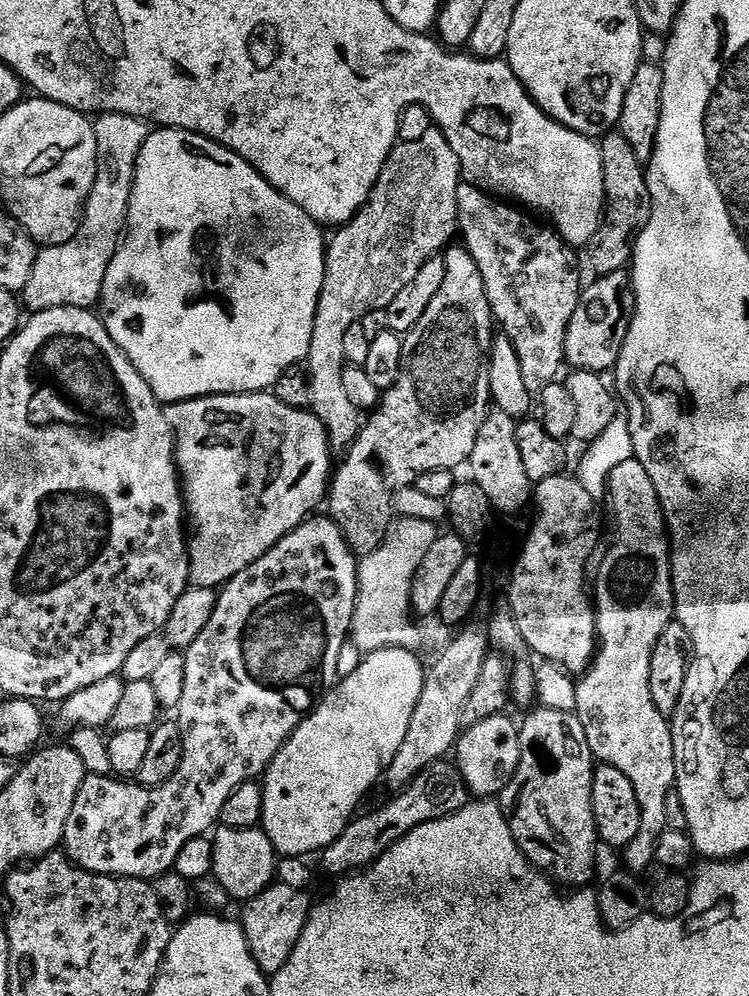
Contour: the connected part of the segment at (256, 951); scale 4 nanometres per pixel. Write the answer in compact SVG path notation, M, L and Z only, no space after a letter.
M273 882L243 905L242 927L250 950L265 974L278 973L290 962L308 926L308 917L312 915L314 900L308 895L305 890L294 890L294 886Z

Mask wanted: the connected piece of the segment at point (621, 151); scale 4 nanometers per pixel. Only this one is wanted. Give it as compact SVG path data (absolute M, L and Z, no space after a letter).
M613 130L599 141L599 146L602 154L602 174L604 175L602 216L606 222L600 224L592 236L592 241L586 246L585 252L588 253L585 256L581 255L578 260L579 267L585 273L588 271L589 277L592 278L622 272L629 267L634 247L632 239L642 216L640 199L643 201L646 196L645 169L624 136L620 135L619 131Z

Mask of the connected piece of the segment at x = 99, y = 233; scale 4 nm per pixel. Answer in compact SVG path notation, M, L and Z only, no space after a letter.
M121 112L97 115L94 127L98 142L96 181L90 190L88 201L84 203L78 235L62 244L45 247L37 255L30 282L22 289L23 303L28 308L32 307L33 313L45 312L48 308L91 309L99 305L108 263L122 238L122 229L128 219L128 203L132 193L132 179L136 173L136 159L146 142L150 128L145 121Z

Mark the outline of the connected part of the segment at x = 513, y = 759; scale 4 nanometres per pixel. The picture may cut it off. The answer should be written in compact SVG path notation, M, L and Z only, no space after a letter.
M505 714L488 716L485 720L477 720L471 726L465 727L459 734L459 739L454 747L455 767L464 780L464 785L468 787L469 793L476 798L492 798L496 791L508 780L508 775L514 773L520 766L520 733L517 725L512 724L512 720Z

